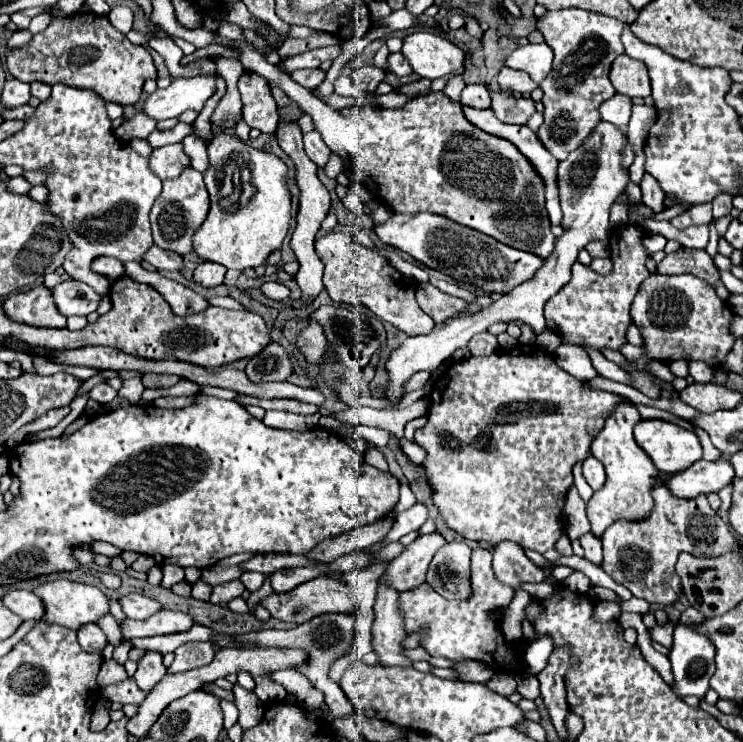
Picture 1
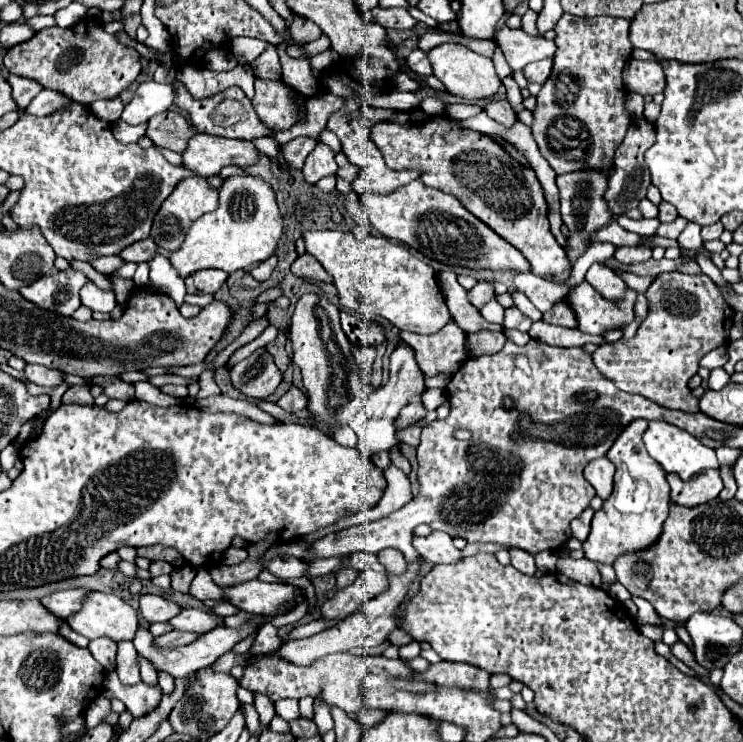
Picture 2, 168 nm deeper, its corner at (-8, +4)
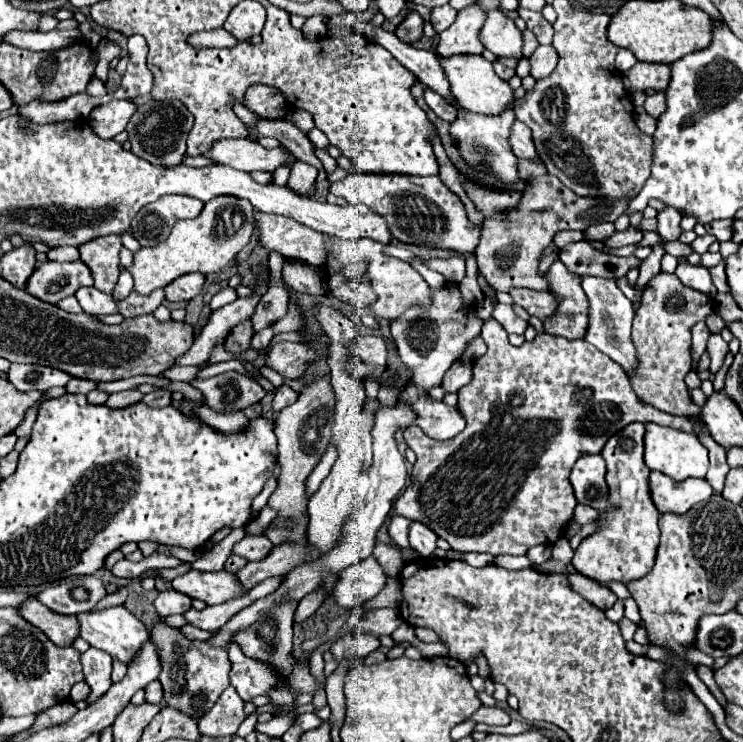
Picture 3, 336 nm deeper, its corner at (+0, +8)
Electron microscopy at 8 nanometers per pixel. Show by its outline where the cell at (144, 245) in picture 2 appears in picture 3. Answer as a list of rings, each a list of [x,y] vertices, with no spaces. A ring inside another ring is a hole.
[[[98,236],[98,240],[90,240],[90,244],[82,244],[78,248],[80,260],[92,270],[94,274],[94,288],[112,294],[114,284],[120,275],[120,252],[122,244],[120,238],[114,236]]]

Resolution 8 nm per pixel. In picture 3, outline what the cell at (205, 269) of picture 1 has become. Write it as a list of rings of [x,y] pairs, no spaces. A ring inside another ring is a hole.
[[[204,274],[180,276],[178,280],[170,282],[170,284],[164,288],[166,300],[168,300],[168,302],[188,302],[188,300],[192,300],[196,294],[202,292],[202,284],[204,284]]]

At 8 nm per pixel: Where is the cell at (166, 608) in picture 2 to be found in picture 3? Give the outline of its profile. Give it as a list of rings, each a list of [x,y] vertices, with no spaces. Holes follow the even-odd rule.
[[[164,590],[154,600],[156,612],[162,618],[166,618],[170,614],[184,614],[184,612],[190,610],[190,604],[192,604],[192,598],[190,596],[180,594],[180,592],[174,592],[174,590]]]

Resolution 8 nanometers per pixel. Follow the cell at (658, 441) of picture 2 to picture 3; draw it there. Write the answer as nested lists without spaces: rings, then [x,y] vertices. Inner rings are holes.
[[[646,424],[646,436],[644,436],[644,462],[650,470],[662,472],[674,480],[686,480],[686,478],[704,478],[708,472],[708,450],[698,442],[694,434],[678,432],[674,428],[658,426],[658,424]]]

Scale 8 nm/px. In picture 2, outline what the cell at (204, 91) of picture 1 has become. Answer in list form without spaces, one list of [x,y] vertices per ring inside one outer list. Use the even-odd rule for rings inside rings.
[[[154,80],[142,82],[130,104],[124,106],[122,120],[128,124],[148,122],[152,116],[172,110],[176,104],[176,88],[172,84],[158,84]]]

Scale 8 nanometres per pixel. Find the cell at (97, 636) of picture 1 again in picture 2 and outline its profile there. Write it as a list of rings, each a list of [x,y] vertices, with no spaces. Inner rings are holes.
[[[100,636],[98,640],[90,640],[88,650],[104,666],[106,672],[114,670],[114,664],[116,664],[116,644],[114,644],[114,640],[106,640],[106,636]]]

